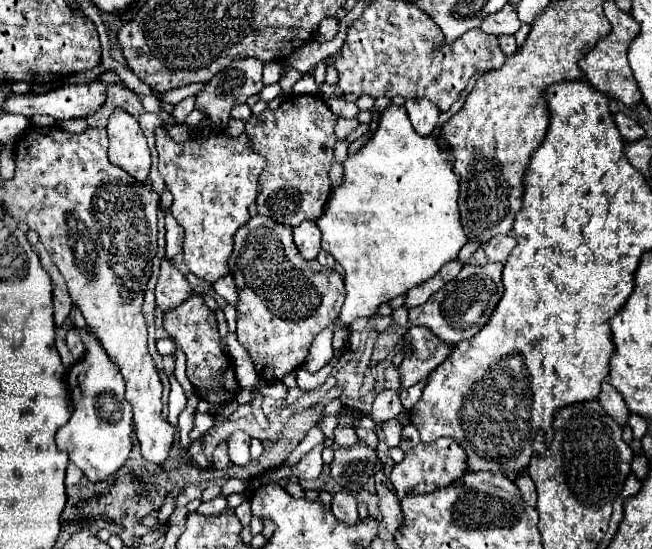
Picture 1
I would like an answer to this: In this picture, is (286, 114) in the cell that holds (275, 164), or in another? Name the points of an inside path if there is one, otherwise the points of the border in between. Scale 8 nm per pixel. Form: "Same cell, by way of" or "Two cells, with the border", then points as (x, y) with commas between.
Same cell, by way of (276, 138)

